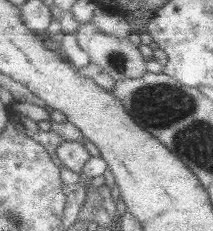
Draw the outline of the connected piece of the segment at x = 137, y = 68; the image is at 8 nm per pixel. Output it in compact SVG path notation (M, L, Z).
M93 22L82 23L75 31L78 45L95 63L118 81L147 74L147 60L129 38L105 33Z

